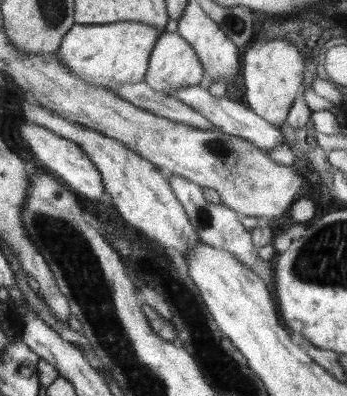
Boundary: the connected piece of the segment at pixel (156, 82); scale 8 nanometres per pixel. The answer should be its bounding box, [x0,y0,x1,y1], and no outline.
[144,30,204,96]

